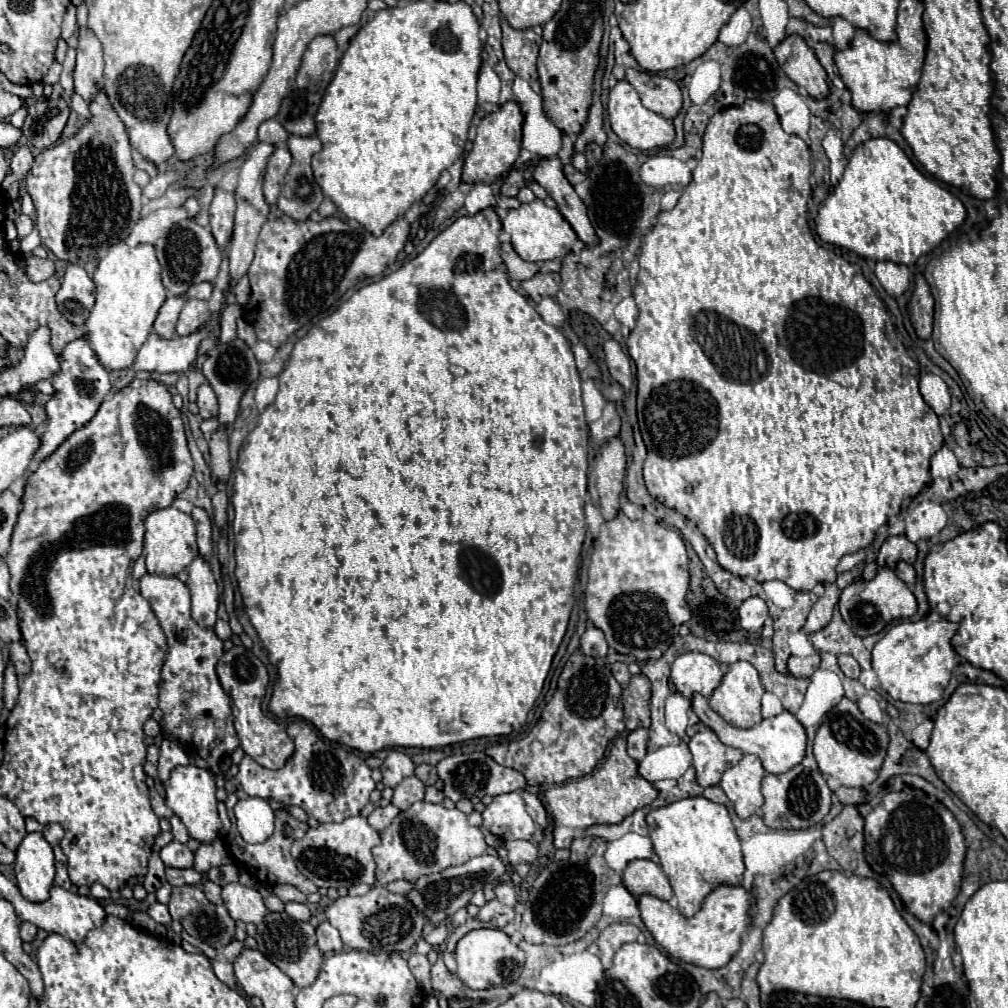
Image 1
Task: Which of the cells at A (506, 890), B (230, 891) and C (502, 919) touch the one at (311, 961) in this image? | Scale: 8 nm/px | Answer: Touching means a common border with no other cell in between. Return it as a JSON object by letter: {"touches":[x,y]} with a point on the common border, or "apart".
{"A":"apart","B":{"touches":[262,919]},"C":"apart"}

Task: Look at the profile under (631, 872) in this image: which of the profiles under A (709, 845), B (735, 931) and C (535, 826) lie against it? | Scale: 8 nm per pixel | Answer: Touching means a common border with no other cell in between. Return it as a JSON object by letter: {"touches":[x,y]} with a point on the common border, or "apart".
{"A":{"touches":[667,879]},"B":{"touches":[655,897]},"C":"apart"}

